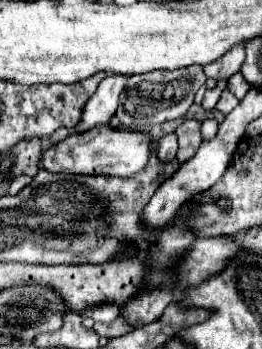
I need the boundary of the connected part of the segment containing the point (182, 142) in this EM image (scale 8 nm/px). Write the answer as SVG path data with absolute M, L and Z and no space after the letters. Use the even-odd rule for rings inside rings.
M184 120L178 130L178 154L176 154L176 160L178 164L190 160L196 150L200 148L202 144L202 136L200 136L200 122L198 120Z

